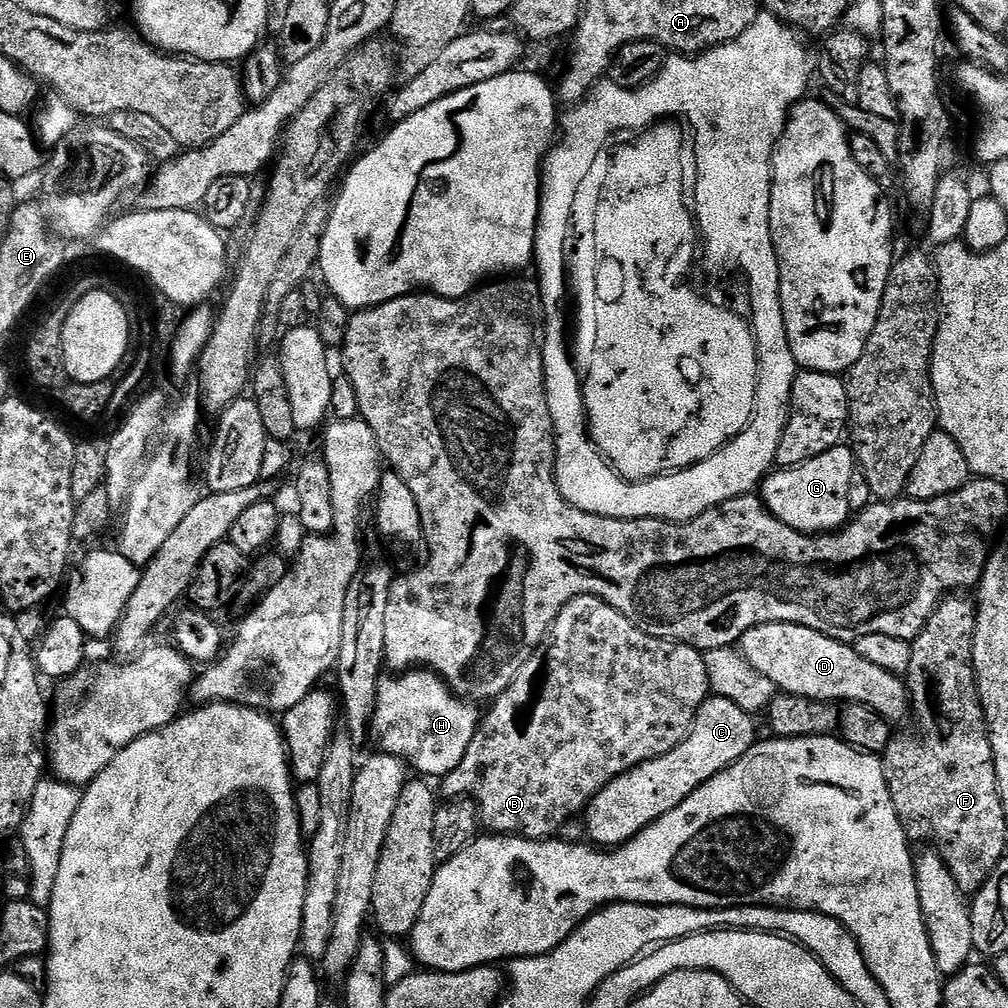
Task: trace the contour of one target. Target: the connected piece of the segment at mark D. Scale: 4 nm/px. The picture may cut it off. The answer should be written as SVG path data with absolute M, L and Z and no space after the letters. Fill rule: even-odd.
M763 624L744 633L738 642L738 651L746 663L758 670L758 674L770 678L781 693L825 702L840 700L864 704L893 726L899 725L899 720L909 719L907 683L901 677L882 670L882 666L866 662L851 643L831 640L806 626Z

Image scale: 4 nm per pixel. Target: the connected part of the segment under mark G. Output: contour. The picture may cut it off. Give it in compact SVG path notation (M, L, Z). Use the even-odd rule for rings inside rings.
M837 446L793 468L769 472L758 492L764 507L774 514L774 518L778 518L778 522L786 522L786 526L799 532L827 534L844 527L850 519L850 474L857 466L851 447Z

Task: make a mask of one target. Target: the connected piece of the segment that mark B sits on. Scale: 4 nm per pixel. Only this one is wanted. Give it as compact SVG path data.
M576 596L562 606L560 613L548 627L548 633L544 635L543 642L533 650L528 661L520 667L514 682L510 682L505 692L491 701L489 708L492 709L483 713L480 728L474 734L474 740L470 742L466 754L462 754L462 762L458 762L458 766L454 766L454 770L450 770L450 774L443 777L445 797L471 800L476 806L476 811L480 813L481 825L485 829L488 827L489 833L501 836L525 836L528 840L546 840L555 837L559 833L556 831L571 816L579 817L587 809L588 803L614 778L618 778L626 770L650 758L658 758L674 750L674 746L682 743L688 737L688 732L696 720L702 702L707 700L709 695L706 662L704 653L700 649L654 638L638 626L634 626L634 622L630 622L622 613L604 604L598 598Z

